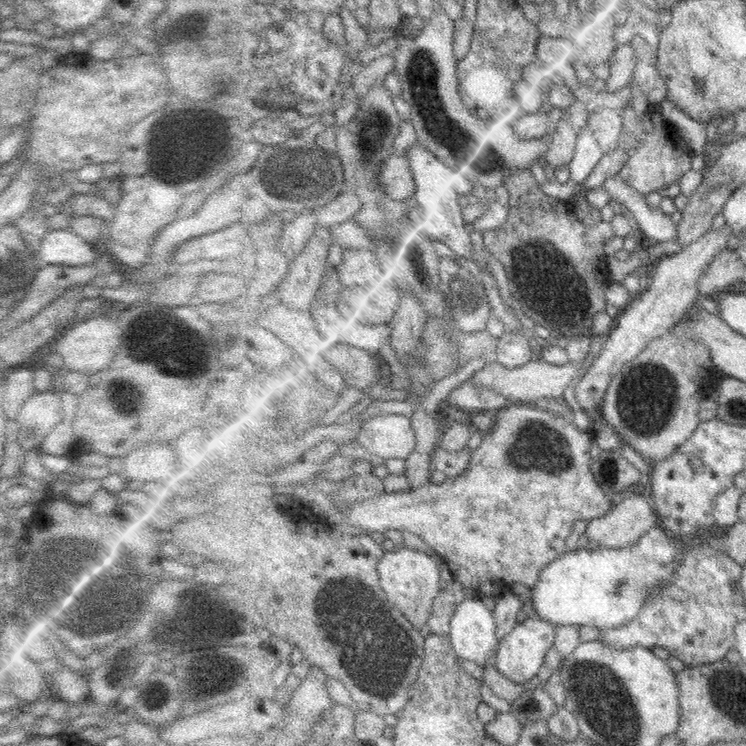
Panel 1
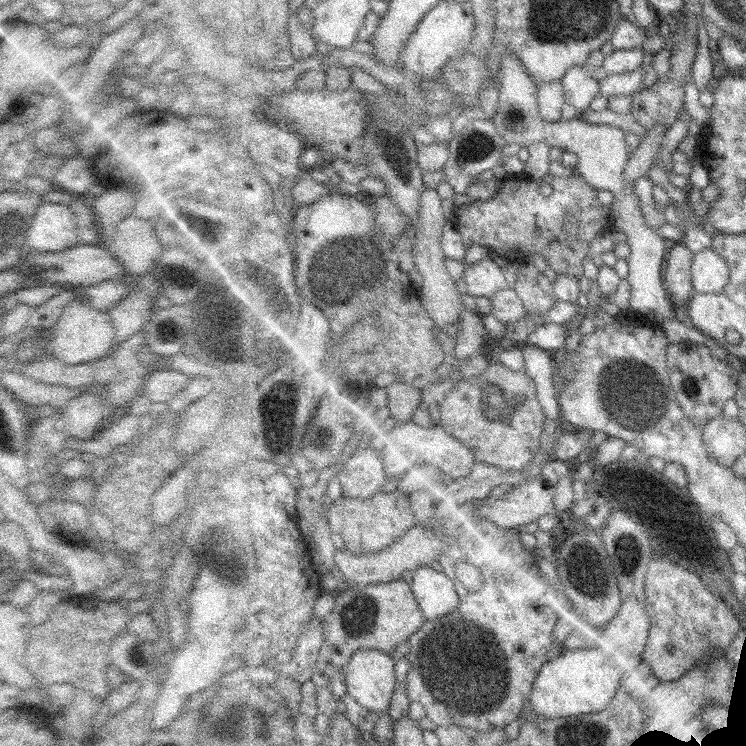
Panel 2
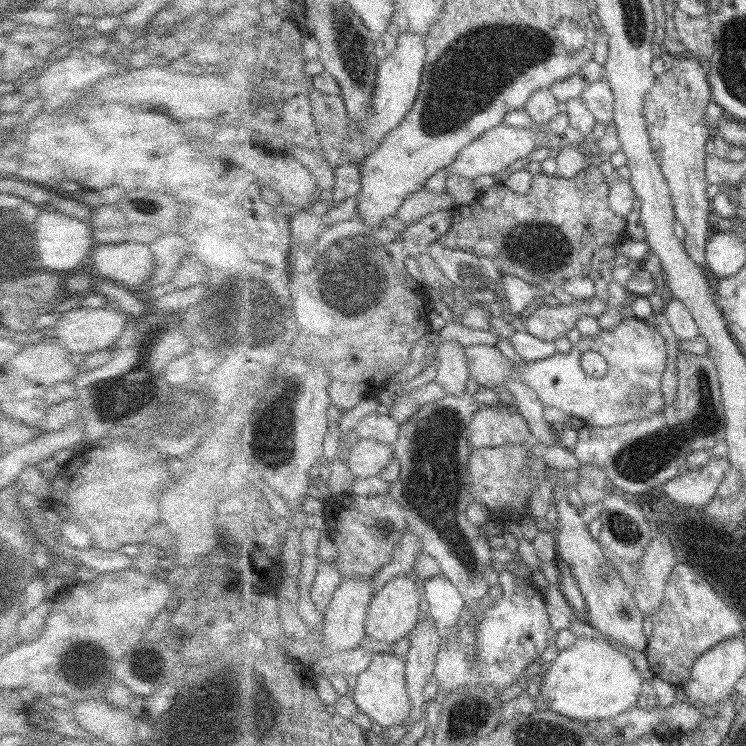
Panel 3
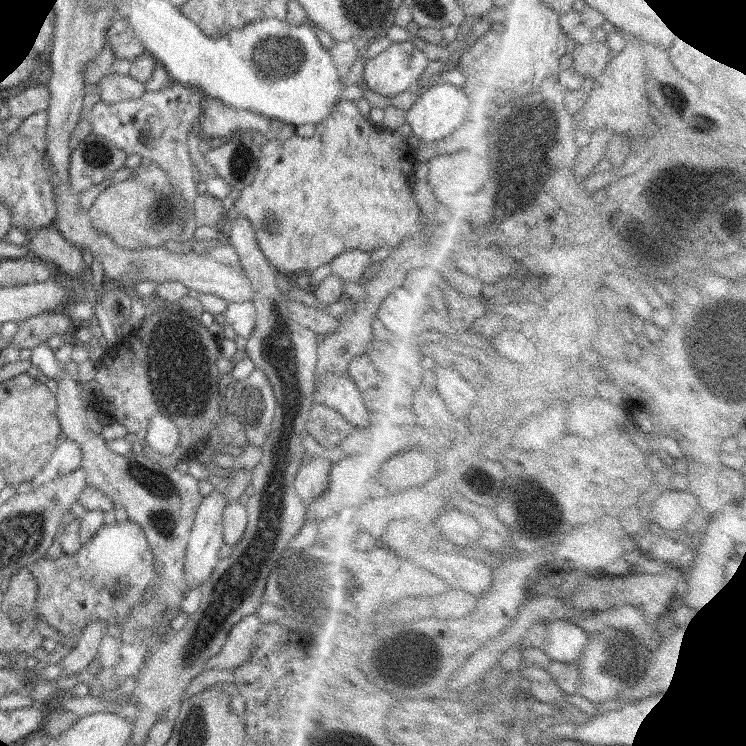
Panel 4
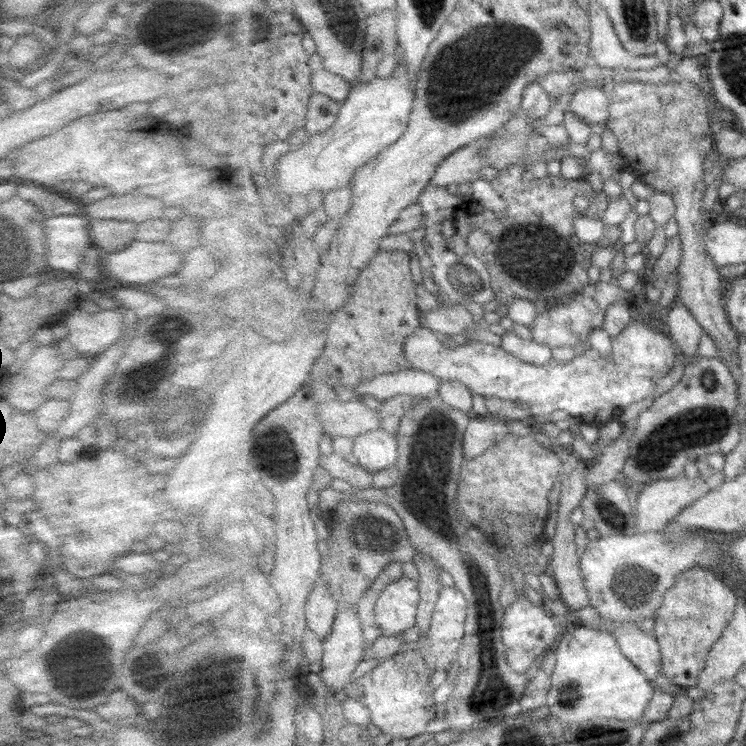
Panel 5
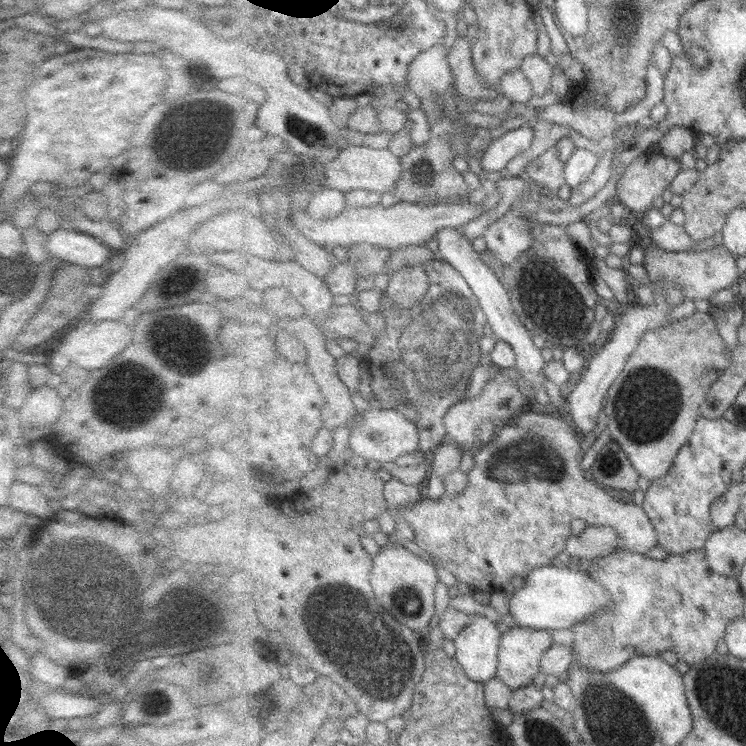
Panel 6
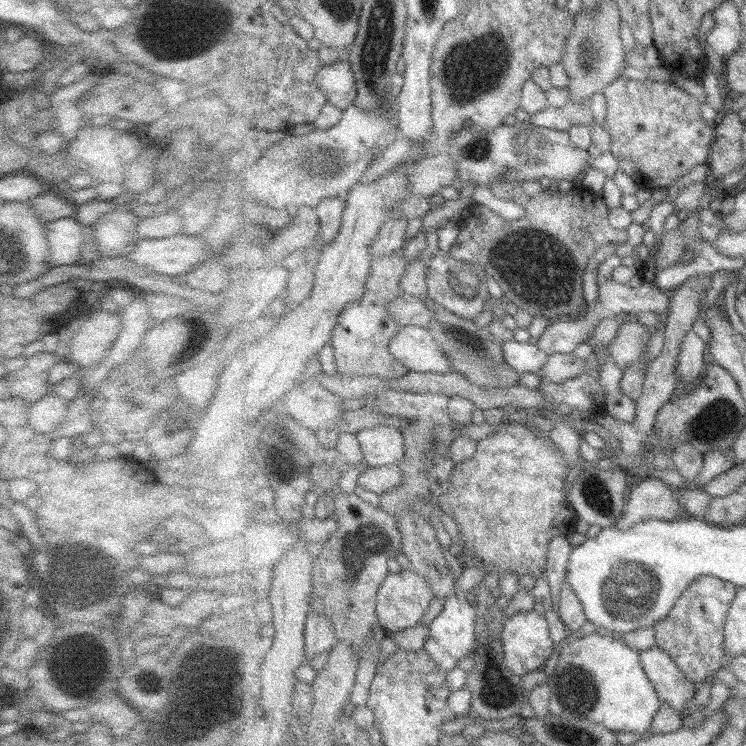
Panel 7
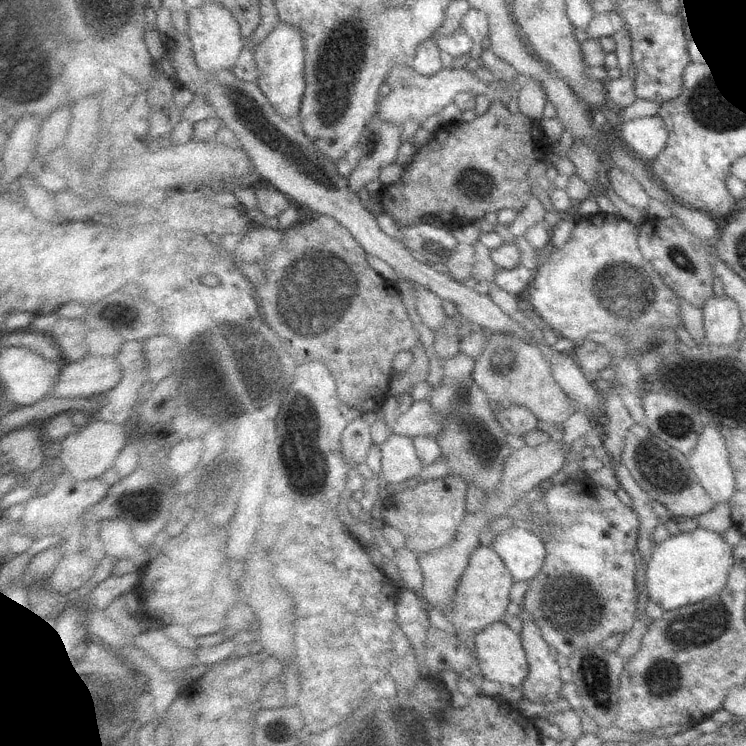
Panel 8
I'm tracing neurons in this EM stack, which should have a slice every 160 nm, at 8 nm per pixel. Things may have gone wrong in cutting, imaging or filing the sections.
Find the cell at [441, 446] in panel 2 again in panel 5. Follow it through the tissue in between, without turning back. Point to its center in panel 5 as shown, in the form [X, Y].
[341, 419]

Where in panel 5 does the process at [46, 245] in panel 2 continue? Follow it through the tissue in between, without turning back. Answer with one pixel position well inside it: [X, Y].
[67, 236]

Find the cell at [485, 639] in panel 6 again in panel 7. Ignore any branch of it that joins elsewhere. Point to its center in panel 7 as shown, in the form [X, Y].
[454, 633]

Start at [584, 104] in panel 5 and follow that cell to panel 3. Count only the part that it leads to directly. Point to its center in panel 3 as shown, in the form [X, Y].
[599, 98]

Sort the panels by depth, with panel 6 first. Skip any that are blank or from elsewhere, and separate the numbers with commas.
6, 1, 4, 7, 5, 3, 8, 2

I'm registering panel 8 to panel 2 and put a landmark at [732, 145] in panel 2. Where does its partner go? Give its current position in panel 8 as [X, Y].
[615, 22]

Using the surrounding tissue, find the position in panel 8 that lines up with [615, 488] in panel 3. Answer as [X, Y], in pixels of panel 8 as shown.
[641, 381]

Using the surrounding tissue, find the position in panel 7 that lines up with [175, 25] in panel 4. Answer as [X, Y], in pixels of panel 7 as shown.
[730, 565]

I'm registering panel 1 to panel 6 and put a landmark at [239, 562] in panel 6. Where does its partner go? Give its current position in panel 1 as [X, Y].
[243, 558]

